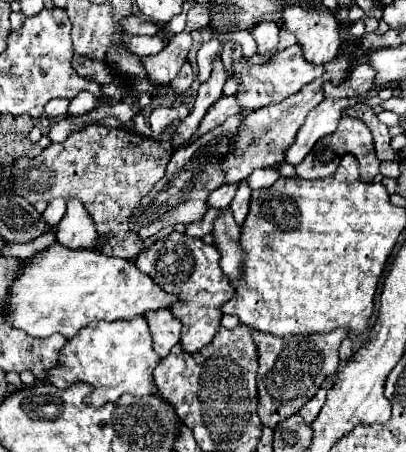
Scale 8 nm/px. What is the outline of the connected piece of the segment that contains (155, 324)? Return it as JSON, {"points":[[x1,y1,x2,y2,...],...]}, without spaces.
{"points":[[160,309,156,313,144,313,150,333,152,333,152,347,156,349,158,357,166,357,170,349,180,341,180,321,172,317,170,309]]}

